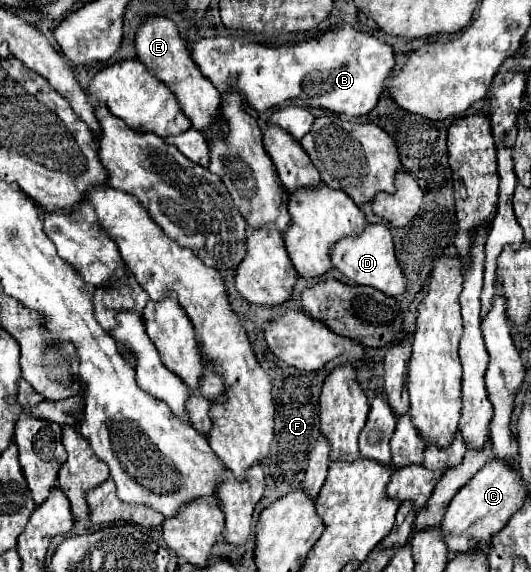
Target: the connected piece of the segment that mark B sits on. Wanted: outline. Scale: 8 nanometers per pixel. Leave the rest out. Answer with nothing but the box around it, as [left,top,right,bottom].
[192,26,396,118]

